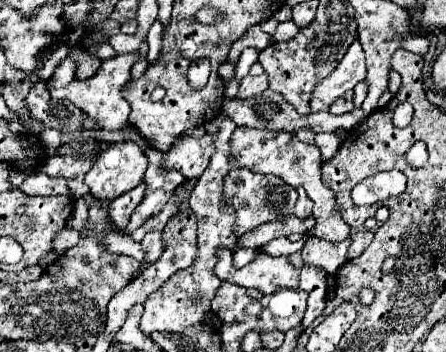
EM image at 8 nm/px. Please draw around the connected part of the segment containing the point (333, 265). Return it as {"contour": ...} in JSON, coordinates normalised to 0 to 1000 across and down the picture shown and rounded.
{"contour":[[[785,676],[767,688],[731,688],[731,682],[686,682],[677,705],[677,733],[686,750],[717,756],[735,778],[753,778],[758,761],[780,739],[776,716],[785,705]]]}

